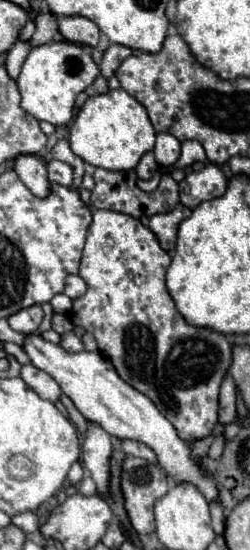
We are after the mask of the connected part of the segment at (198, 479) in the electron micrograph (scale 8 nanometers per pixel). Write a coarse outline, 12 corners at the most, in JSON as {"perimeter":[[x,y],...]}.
{"perimeter":[[25,335],[49,373],[89,423],[149,445],[175,483],[207,501],[215,481],[143,393],[99,351],[69,353]]}

